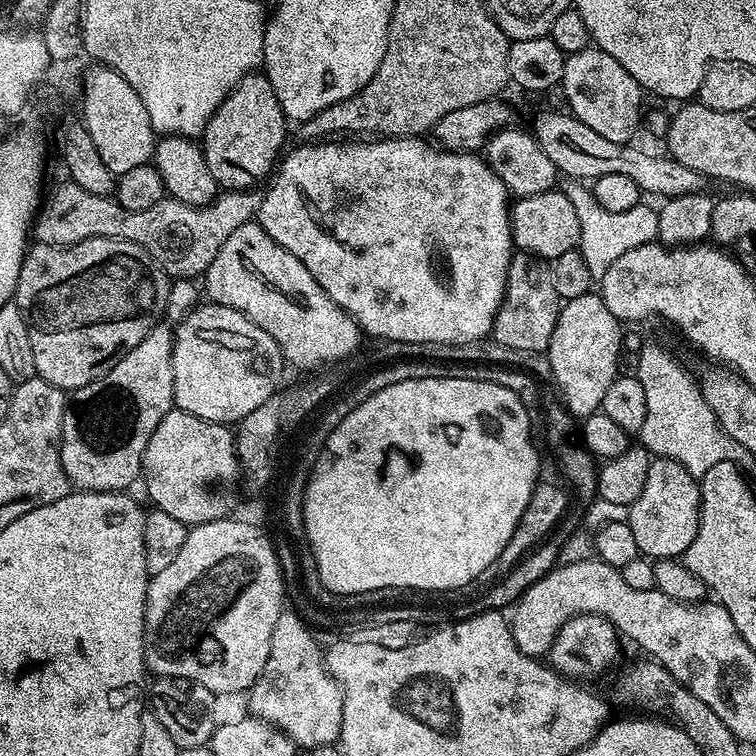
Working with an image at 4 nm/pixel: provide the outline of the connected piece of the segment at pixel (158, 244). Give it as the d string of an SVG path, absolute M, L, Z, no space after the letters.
M63 182L52 193L43 197L39 212L34 221L34 236L39 243L63 246L77 244L86 238L114 238L134 242L134 246L142 246L158 262L163 272L177 280L192 280L203 277L207 272L210 262L218 258L226 238L238 230L238 226L249 223L259 213L261 193L256 190L247 192L221 191L210 204L204 204L201 208L192 206L181 200L165 198L154 202L150 210L126 210L112 196L102 194L90 194L90 190L82 190L82 186L71 182Z

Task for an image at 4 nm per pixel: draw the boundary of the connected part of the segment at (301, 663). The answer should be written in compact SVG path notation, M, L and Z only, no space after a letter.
M285 610L280 614L277 625L274 626L266 666L246 696L246 699L252 703L251 715L253 717L273 724L284 735L292 739L297 746L301 749L305 748L305 750L326 748L339 741L344 706L344 695L340 689L340 684L324 666L325 649L322 646L320 648L312 633L314 633L313 629L297 611L294 613L292 610Z

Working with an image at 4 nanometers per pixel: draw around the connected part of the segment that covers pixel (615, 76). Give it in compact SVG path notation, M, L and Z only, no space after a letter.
M589 46L580 52L565 55L562 83L571 115L586 122L590 130L619 144L627 144L633 139L636 127L638 130L642 124L642 89L638 82L634 82L634 78L630 78L630 74L626 74L626 70L622 70L622 66L618 66L614 58L610 58L610 54Z

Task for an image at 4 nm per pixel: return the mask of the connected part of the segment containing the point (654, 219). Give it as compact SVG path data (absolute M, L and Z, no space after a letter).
M571 178L565 179L562 191L568 195L570 202L574 202L574 210L578 213L580 223L579 251L594 278L606 274L614 258L634 250L634 246L651 244L658 237L658 211L655 207L651 208L648 202L641 202L638 206L633 206L630 210L621 210L618 214L610 214L610 210L602 210L602 206L598 206L591 191L583 183Z

